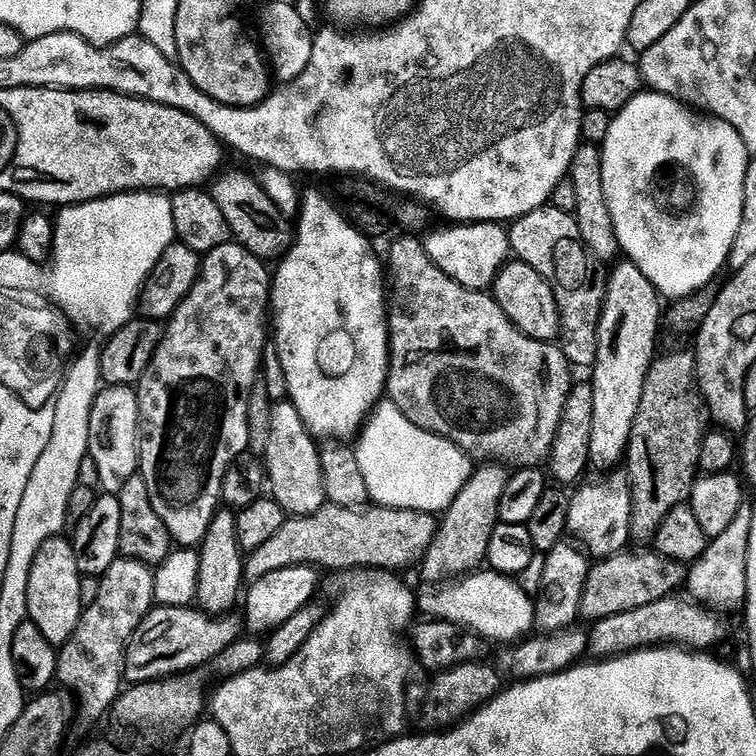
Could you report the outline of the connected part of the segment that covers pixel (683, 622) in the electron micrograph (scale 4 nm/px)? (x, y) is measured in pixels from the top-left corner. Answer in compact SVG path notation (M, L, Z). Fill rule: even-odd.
M673 594L666 598L658 598L658 602L650 602L650 606L638 606L638 610L626 610L626 614L610 614L610 618L602 618L601 620L595 621L588 632L588 652L591 653L591 655L596 655L593 656L596 658L611 658L614 656L624 656L627 652L636 652L642 648L653 648L655 646L679 646L685 650L712 650L712 647L714 647L715 644L722 643L724 635L728 632L728 628L724 625L723 618L719 616L721 613L692 598L683 600L682 597L683 595Z

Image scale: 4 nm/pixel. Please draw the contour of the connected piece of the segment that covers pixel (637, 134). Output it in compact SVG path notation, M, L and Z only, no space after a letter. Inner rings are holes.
M651 90L641 91L619 112L611 117L609 133L602 145L600 157L602 158L602 186L606 186L606 202L610 206L610 218L614 222L614 230L618 234L618 242L622 246L622 252L627 259L650 278L661 297L675 302L683 300L686 296L693 296L695 292L707 289L708 284L720 271L725 271L728 263L728 255L734 246L734 238L738 238L738 226L742 226L744 217L744 187L746 186L746 174L750 163L750 149L744 139L724 120L717 120L707 114L701 114L680 103L679 100L671 100L661 92Z

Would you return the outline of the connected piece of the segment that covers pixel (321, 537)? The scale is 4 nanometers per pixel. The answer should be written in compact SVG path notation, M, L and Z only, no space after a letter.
M324 503L314 514L306 514L305 516L294 516L285 519L282 530L278 530L278 534L274 534L274 538L270 538L263 544L258 546L258 550L247 553L244 562L244 579L248 584L258 582L258 578L266 578L266 574L274 574L274 570L286 570L290 566L309 565L317 570L325 570L329 568L332 572L348 572L351 568L380 568L376 570L390 570L386 568L404 568L407 564L412 564L420 557L423 557L424 552L430 546L430 542L434 542L434 534L436 533L437 517L430 512L422 510L406 510L405 508L383 508L380 504L369 503L367 506L358 508L347 508L346 506L338 506L337 504Z

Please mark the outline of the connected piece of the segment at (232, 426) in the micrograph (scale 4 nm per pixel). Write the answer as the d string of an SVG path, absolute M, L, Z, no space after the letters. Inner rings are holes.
M229 242L210 250L203 257L200 265L200 277L194 282L190 294L180 303L178 310L167 321L164 337L160 340L158 350L146 370L140 383L135 385L140 411L140 466L139 475L146 482L146 490L150 490L150 502L154 502L154 510L162 522L166 522L166 530L172 535L173 545L181 549L195 549L206 538L206 530L210 530L210 522L222 504L222 482L226 478L226 470L239 456L249 451L248 446L248 403L254 382L258 378L256 372L260 368L260 355L264 352L264 327L270 324L270 272L267 272L265 261L259 256L250 254L235 242Z

